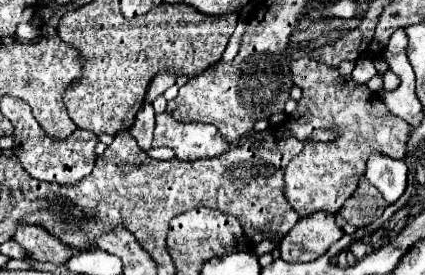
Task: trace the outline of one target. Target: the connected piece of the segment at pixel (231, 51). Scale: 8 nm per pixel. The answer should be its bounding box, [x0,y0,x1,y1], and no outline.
[221,19,246,62]

